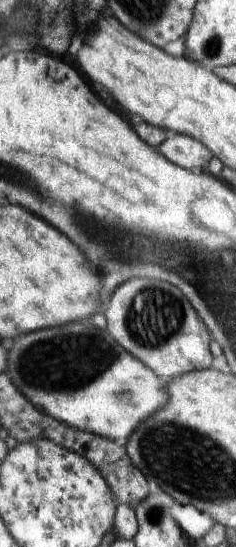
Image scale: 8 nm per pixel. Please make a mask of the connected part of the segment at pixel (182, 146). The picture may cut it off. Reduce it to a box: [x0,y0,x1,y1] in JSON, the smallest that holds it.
[160,134,213,171]

